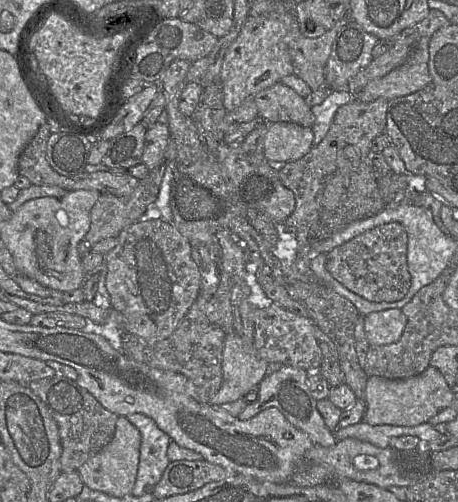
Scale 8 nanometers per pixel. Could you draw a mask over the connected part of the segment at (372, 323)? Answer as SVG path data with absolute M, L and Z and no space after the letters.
M399 308L371 312L364 316L365 335L370 345L387 345L401 337L407 317Z

